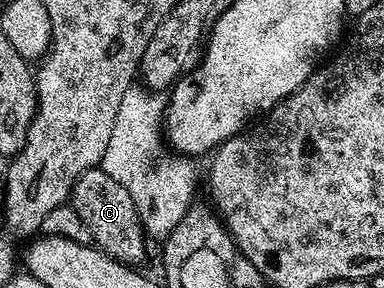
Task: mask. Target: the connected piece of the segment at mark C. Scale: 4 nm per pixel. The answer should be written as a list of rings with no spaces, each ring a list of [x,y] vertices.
[[[97,166],[86,170],[86,174],[78,178],[78,182],[72,187],[70,203],[78,218],[86,222],[86,230],[90,230],[95,247],[120,264],[140,266],[148,252],[149,241],[146,239],[144,224],[140,220],[134,198],[130,190],[126,190],[126,186],[114,182],[110,174]]]

